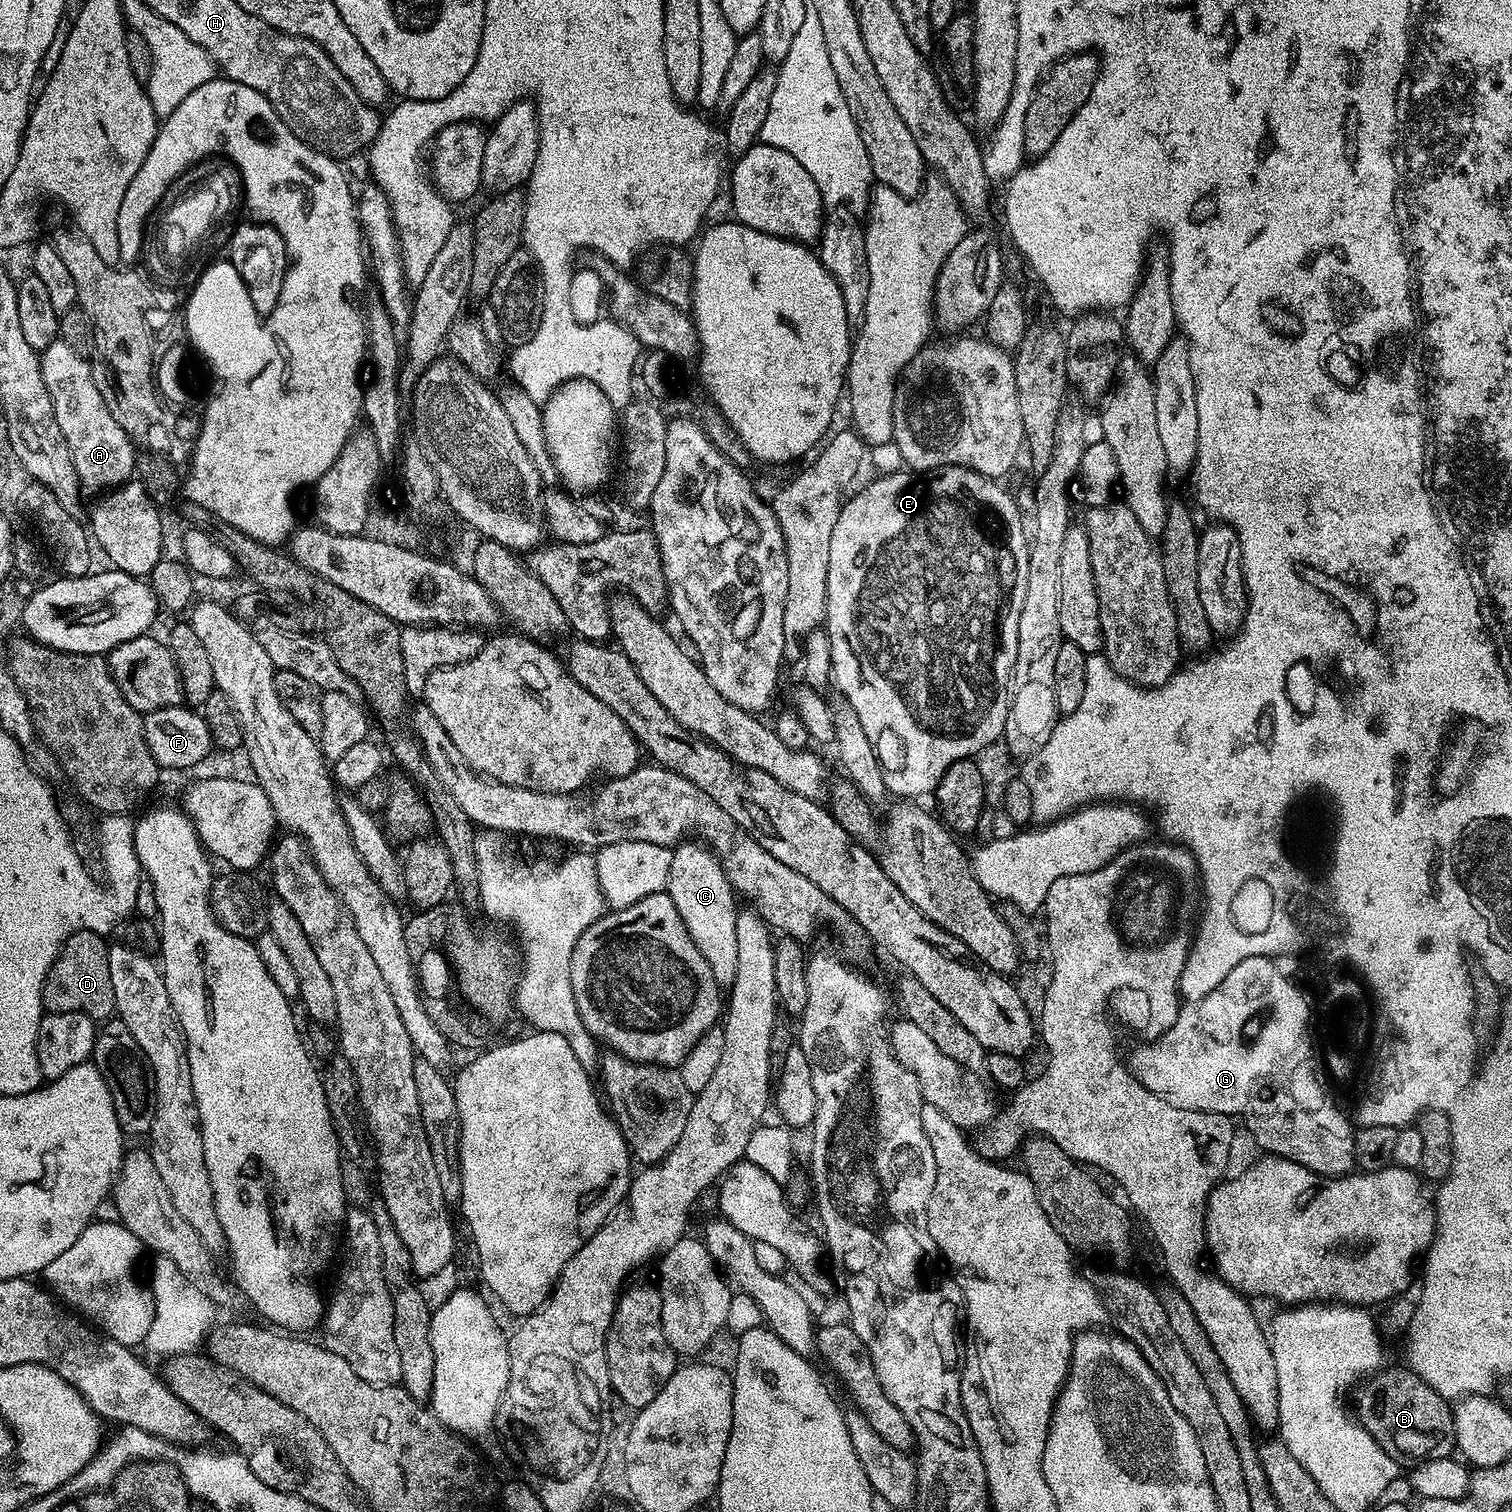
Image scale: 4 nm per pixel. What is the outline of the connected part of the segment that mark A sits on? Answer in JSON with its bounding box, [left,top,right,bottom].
[40,338,138,490]

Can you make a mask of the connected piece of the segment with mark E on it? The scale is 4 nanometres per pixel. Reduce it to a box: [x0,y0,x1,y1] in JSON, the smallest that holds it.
[826,464,1018,798]

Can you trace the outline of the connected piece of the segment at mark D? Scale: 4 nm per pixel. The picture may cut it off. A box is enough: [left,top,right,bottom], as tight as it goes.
[44,932,116,1022]

